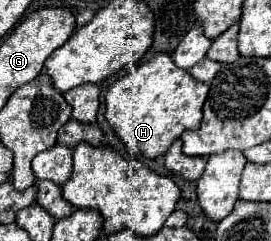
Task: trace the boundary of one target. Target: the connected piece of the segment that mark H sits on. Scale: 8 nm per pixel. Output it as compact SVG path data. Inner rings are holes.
M156 54L152 60L134 66L126 76L110 84L104 118L130 154L156 158L162 156L184 130L198 128L206 94L208 86L178 68L170 60L170 54Z

